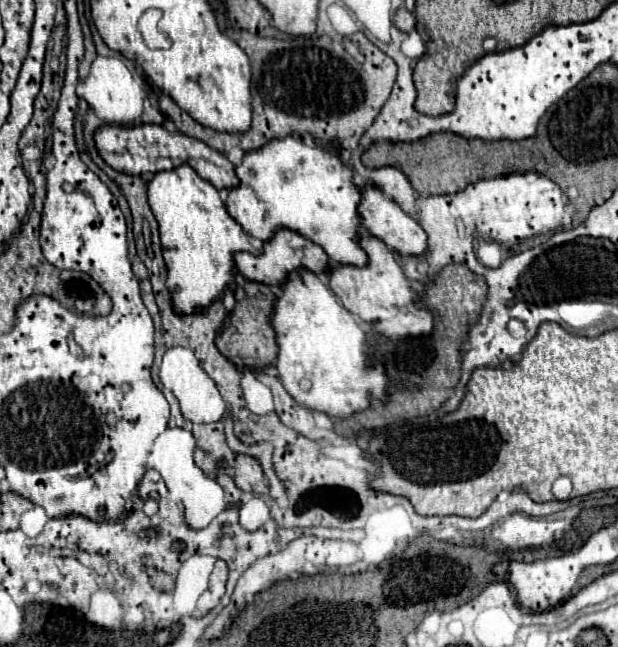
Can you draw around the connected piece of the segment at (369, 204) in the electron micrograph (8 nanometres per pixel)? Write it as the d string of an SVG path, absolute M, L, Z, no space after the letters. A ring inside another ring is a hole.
M363 189L363 205L359 205L359 213L363 213L363 227L399 255L409 257L427 253L427 233L413 217L403 213L403 209L395 201L383 197L379 189Z

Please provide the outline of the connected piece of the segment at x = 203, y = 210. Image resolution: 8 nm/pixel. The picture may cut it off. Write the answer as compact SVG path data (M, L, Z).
M181 165L171 171L161 171L149 181L149 207L159 223L159 235L163 245L163 259L167 265L167 289L171 297L171 305L177 315L191 315L201 307L209 307L219 295L229 291L231 283L235 283L237 267L235 267L235 253L249 251L259 255L249 237L243 233L243 227L229 215L225 203L219 197L219 191L205 179L201 179L189 165Z

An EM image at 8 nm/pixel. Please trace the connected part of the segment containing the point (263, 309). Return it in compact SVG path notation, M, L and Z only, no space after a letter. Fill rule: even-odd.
M255 281L245 283L245 297L235 305L229 317L229 325L221 331L221 339L215 339L217 349L237 367L237 369L263 369L277 359L277 341L271 327L271 315L277 295L271 287Z

